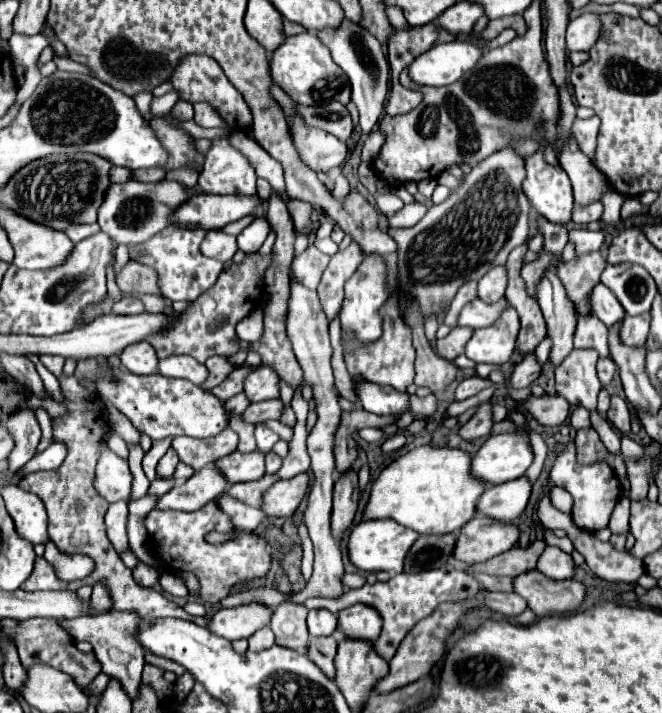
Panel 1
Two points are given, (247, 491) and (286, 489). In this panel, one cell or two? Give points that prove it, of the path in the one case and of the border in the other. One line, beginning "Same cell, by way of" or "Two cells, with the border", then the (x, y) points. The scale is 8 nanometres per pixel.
Two cells, with the border (262, 509), (264, 494), (273, 485), (275, 485), (276, 482), (279, 482), (281, 479)

